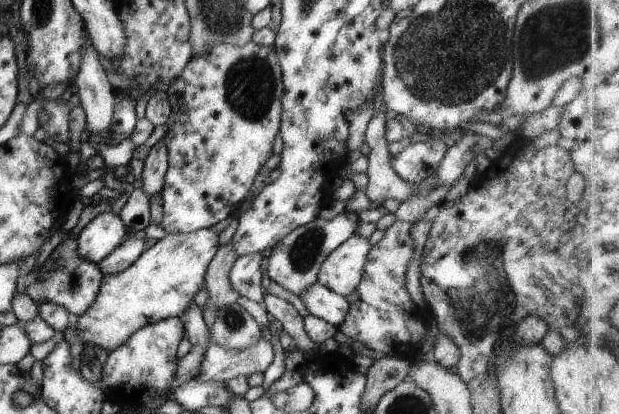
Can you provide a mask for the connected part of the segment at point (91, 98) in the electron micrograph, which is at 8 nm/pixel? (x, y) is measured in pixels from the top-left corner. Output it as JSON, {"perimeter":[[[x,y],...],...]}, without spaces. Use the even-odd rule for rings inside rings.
{"perimeter":[[[90,40],[82,44],[82,58],[73,79],[74,93],[86,115],[86,128],[91,134],[104,134],[112,124],[114,88],[108,82]]]}

